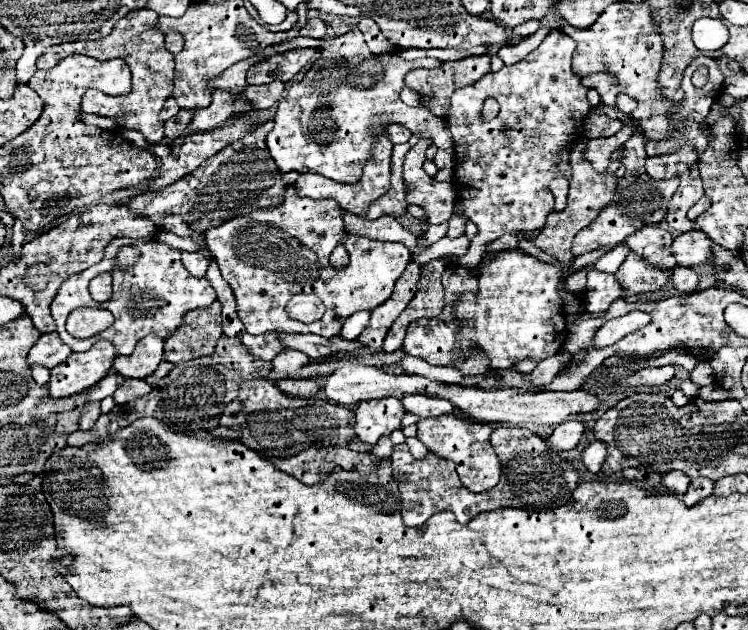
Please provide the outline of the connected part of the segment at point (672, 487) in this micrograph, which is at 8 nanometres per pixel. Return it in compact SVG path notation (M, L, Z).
M670 471L666 475L662 475L662 487L668 493L676 493L676 495L684 495L688 489L690 479L686 475L682 475L680 471Z

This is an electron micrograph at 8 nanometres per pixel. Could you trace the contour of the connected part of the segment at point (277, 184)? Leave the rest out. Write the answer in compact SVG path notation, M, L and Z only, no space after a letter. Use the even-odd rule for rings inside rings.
M272 121L258 123L254 131L246 133L234 145L222 149L214 157L206 159L194 173L174 181L172 185L146 191L128 203L128 209L134 209L140 217L148 217L158 225L162 219L178 215L186 223L190 223L198 233L204 233L208 227L220 225L226 219L250 213L254 209L264 209L278 205L284 197L284 183L282 173L274 165L268 149L266 149L266 135L272 129ZM190 213L190 217L188 217Z

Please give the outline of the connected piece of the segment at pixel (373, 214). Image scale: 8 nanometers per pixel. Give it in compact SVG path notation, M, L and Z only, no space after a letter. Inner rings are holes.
M408 143L396 144L392 149L392 187L372 201L368 209L360 215L362 219L378 219L382 215L392 215L392 217L402 217L406 213L408 203L405 199L406 187L403 180L403 163L405 154L410 150Z

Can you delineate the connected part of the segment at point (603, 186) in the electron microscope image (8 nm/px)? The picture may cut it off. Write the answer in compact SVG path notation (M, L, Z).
M588 139L578 141L578 145L574 145L574 149L570 151L570 171L572 171L572 179L570 179L570 191L568 191L566 209L552 211L548 215L548 219L546 219L546 225L540 231L536 231L536 235L532 237L532 243L538 249L542 249L548 255L560 259L562 263L568 263L568 261L574 259L574 255L570 251L574 235L580 229L588 227L596 219L596 215L600 213L600 209L612 201L614 189L616 189L616 183L618 183L618 179L612 173L608 173L608 171L596 171L594 165L584 157L586 143L588 143Z

